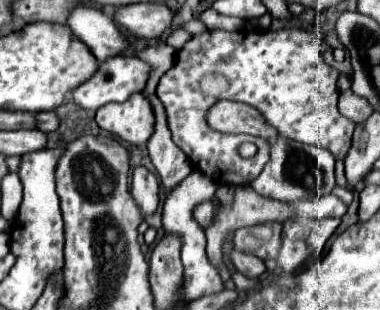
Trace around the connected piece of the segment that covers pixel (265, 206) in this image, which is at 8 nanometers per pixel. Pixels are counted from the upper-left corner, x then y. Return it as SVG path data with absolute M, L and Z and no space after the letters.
M238 186L236 188L236 196L234 196L234 202L228 206L228 208L218 208L218 214L216 218L212 220L212 224L206 228L206 238L208 238L208 244L210 244L210 252L208 252L208 260L212 262L214 268L218 268L218 272L228 278L228 270L222 262L222 242L226 238L226 234L230 230L238 230L238 228L244 228L244 226L254 226L254 224L266 224L266 222L286 222L290 218L294 218L296 212L290 204L284 204L284 202L278 202L278 200L270 200L270 198L264 198L260 194L256 194L252 190L252 186Z

